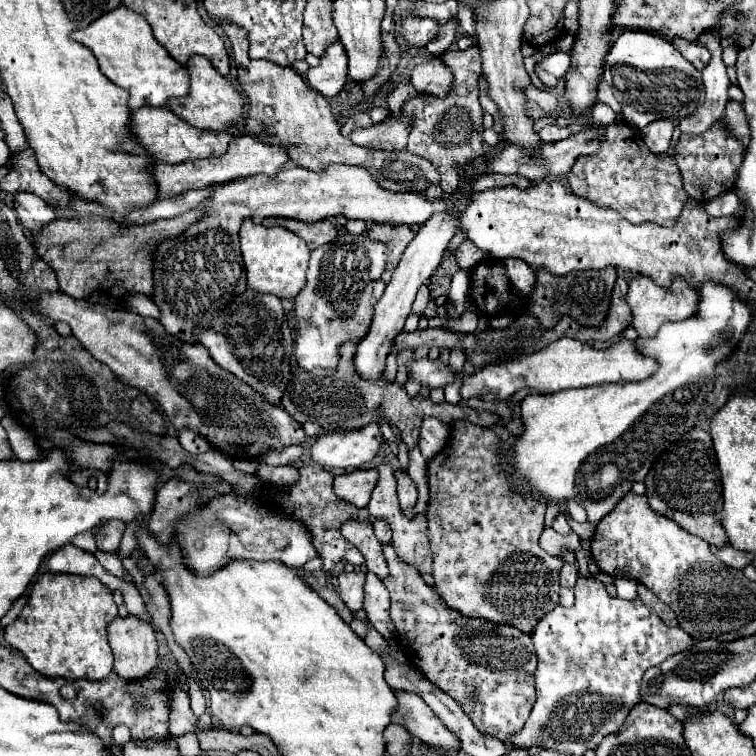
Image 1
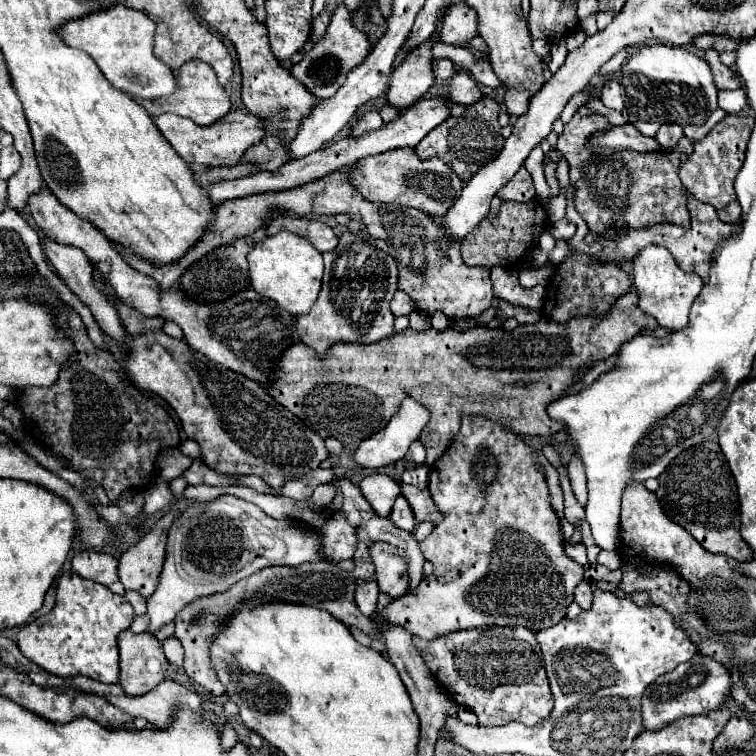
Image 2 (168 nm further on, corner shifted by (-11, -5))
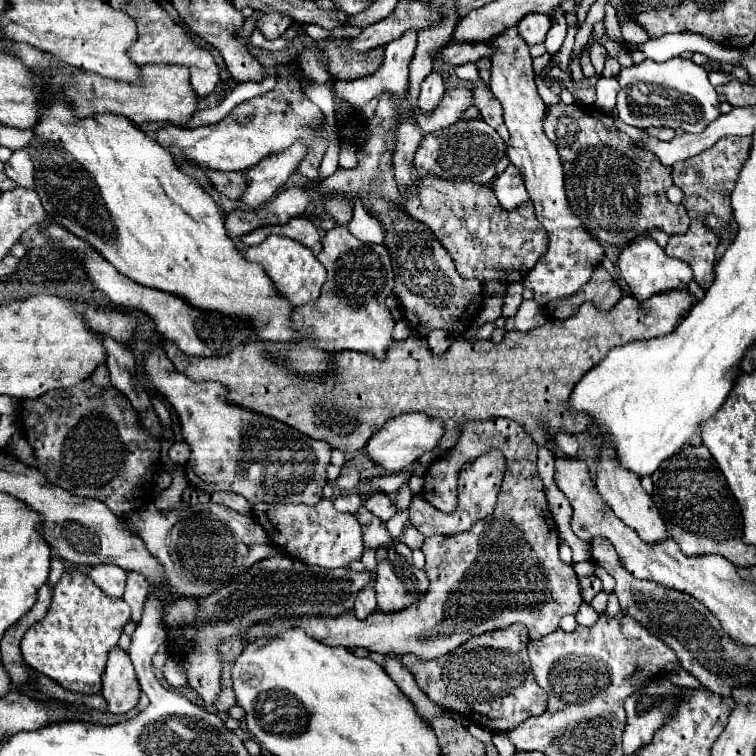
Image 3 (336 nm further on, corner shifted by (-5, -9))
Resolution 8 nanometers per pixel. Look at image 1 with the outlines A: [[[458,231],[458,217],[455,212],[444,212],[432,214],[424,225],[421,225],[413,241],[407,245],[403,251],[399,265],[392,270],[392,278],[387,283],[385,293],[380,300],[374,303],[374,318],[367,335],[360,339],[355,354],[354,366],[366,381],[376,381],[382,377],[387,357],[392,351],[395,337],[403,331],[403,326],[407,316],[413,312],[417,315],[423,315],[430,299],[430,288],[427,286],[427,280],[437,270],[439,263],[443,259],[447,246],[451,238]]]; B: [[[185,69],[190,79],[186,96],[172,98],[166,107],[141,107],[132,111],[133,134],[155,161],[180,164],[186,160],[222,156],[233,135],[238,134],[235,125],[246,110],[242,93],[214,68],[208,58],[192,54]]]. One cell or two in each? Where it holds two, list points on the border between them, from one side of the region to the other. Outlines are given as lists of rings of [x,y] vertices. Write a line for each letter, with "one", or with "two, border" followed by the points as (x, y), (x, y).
A: two, border (425, 284), (423, 283), (415, 294), (411, 304), (412, 311)
B: two, border (165, 107), (197, 128), (224, 130), (231, 124), (234, 126)

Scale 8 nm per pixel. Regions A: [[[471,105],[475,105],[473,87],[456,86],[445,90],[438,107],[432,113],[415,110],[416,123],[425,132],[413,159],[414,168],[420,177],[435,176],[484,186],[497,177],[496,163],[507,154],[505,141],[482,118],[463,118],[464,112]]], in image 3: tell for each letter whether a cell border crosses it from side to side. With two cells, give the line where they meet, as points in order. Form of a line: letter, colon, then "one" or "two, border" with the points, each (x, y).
A: two, border (462, 118), (446, 128), (433, 130), (425, 134)

